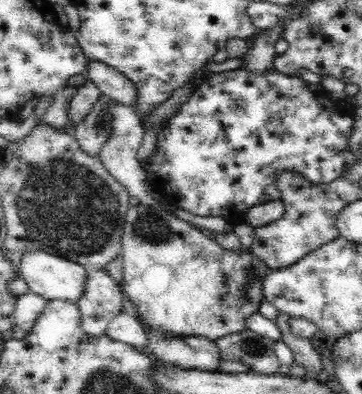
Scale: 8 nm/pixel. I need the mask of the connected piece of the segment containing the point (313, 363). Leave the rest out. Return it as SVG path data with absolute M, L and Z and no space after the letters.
M278 311L278 315L274 319L275 325L280 330L280 341L292 350L294 359L307 371L320 371L322 362L318 351L314 348L313 338L302 338L291 331L289 325L290 318L287 313Z

